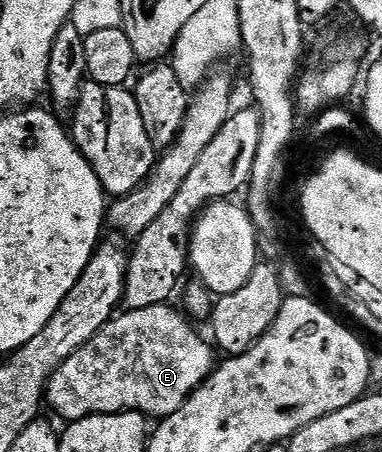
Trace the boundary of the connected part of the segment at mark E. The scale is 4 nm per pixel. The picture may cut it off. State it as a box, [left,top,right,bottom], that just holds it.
[46,304,215,422]

